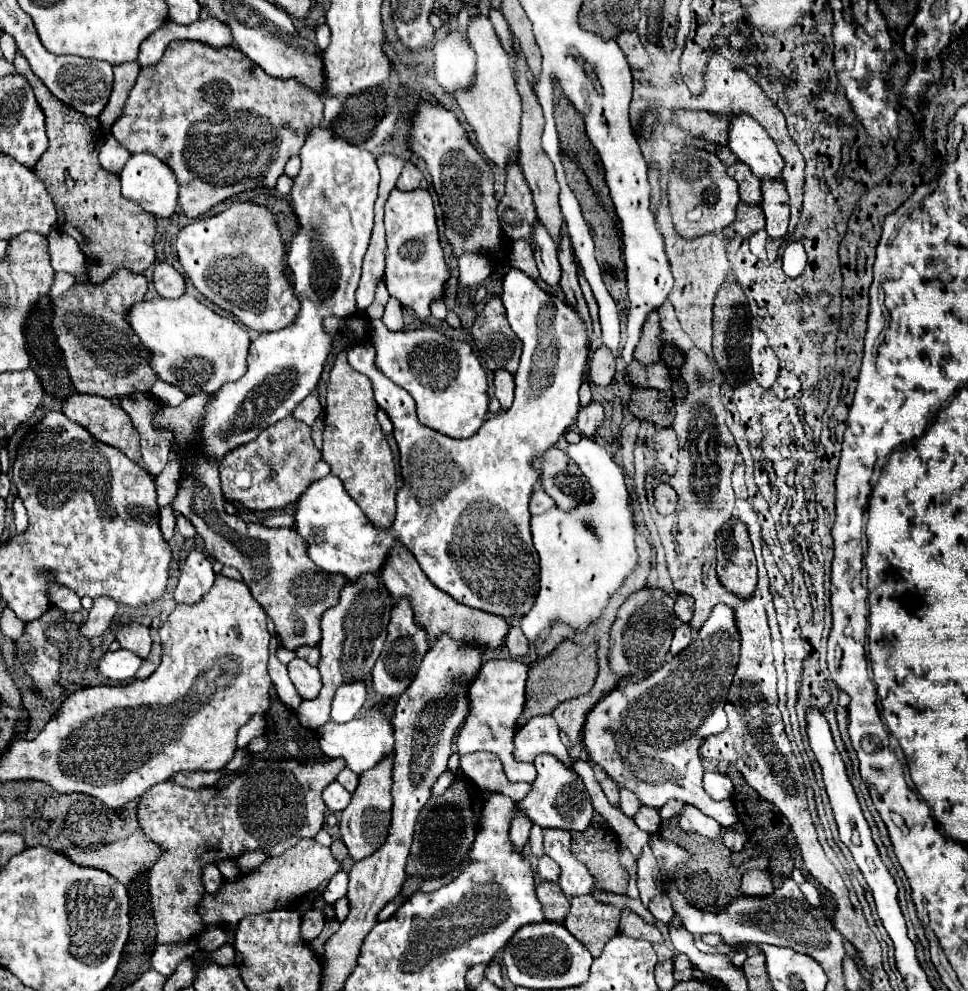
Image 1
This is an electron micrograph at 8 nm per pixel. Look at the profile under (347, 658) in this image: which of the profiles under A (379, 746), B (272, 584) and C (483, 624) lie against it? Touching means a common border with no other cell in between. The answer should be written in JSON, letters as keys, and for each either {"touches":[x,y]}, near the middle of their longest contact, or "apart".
{"A":{"touches":[322,723]},"B":{"touches":[328,609]},"C":{"touches":[386,587]}}

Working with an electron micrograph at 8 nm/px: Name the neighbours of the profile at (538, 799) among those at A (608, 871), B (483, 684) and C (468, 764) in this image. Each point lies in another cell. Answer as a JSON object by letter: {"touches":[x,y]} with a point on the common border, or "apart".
{"A":{"touches":[581,830]},"B":{"touches":[537,772]},"C":{"touches":[527,794]}}

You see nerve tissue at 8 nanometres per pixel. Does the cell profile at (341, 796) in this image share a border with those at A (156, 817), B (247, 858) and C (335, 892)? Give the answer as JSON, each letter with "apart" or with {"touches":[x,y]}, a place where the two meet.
{"A":{"touches":[322,795]},"B":"apart","C":"apart"}

